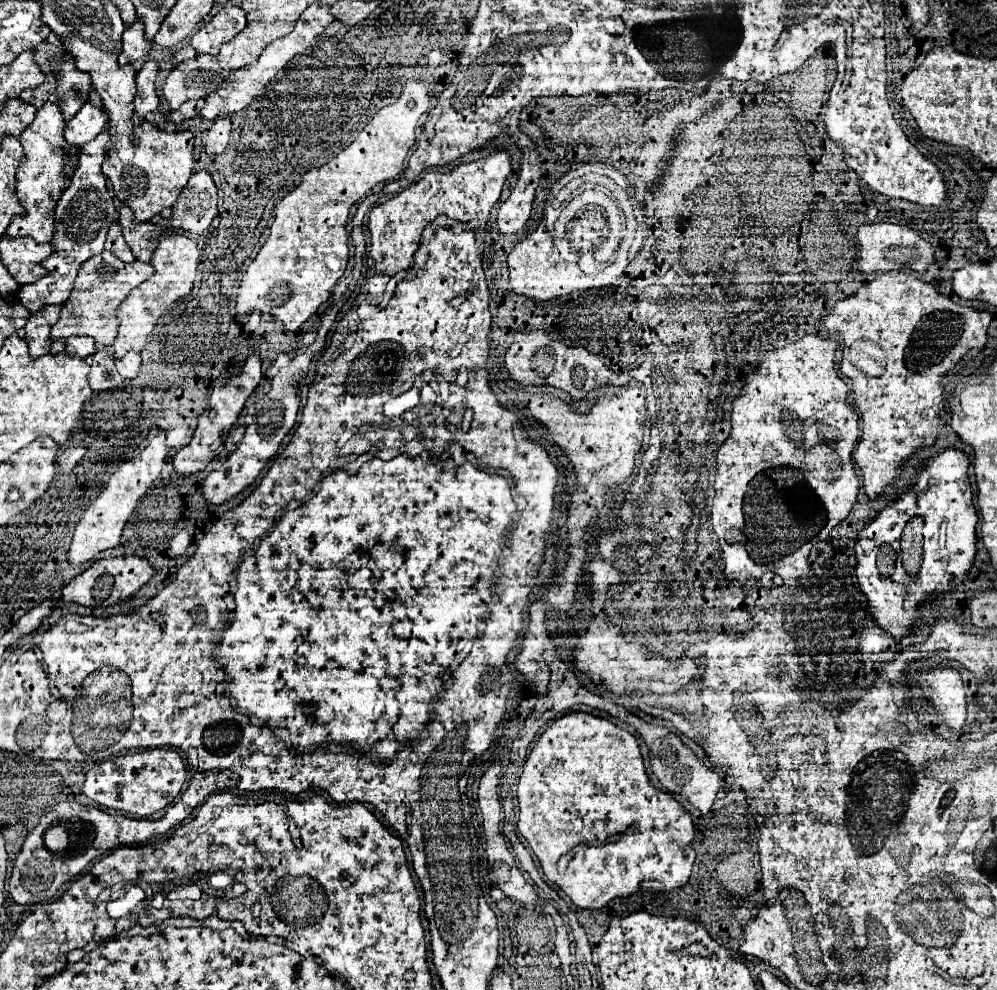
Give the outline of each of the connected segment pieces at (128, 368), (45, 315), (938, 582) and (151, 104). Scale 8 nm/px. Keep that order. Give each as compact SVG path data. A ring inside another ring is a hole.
M132 351L132 353L126 353L122 359L116 361L116 367L118 367L118 373L124 377L124 379L134 379L134 371L140 369L140 353Z
M46 305L28 317L28 323L24 327L24 331L26 331L24 339L28 343L32 359L42 357L50 351L50 345L52 345L50 327L56 323L60 309L62 309L62 305Z
M946 447L934 457L928 457L926 465L916 469L914 485L898 493L896 499L858 533L854 551L860 589L868 597L872 617L896 639L910 633L910 627L920 617L916 607L922 599L928 599L930 593L944 593L950 583L964 581L972 567L978 515L972 503L968 465L968 453L956 447ZM914 515L924 519L924 559L920 571L910 575L902 565L900 535Z
M146 61L136 75L136 97L134 97L134 115L132 115L134 125L140 125L146 119L146 115L152 115L162 105L154 87L156 73L158 65L154 61Z

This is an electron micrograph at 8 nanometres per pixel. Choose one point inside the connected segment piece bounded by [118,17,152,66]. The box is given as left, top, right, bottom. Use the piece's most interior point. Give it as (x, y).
(135, 45)

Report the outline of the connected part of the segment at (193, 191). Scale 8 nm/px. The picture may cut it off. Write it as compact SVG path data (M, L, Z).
M208 171L192 173L188 185L172 205L172 227L188 233L204 231L216 217L216 185Z

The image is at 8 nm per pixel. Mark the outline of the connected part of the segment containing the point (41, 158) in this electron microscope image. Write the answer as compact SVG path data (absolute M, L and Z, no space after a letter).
M46 101L34 121L22 131L20 141L24 147L26 161L22 163L20 171L16 173L18 179L18 199L22 207L26 209L24 217L14 217L12 223L6 229L6 237L18 239L18 237L32 237L36 243L50 243L54 233L54 207L56 199L62 195L66 183L64 183L64 155L60 151L64 149L64 119L60 117L58 107L52 101Z

